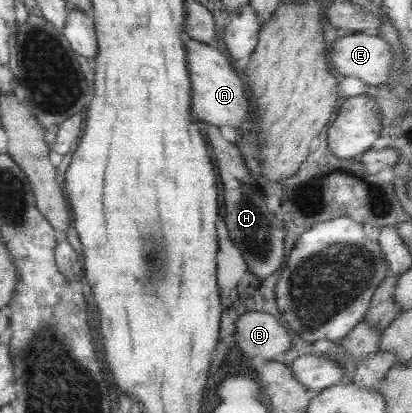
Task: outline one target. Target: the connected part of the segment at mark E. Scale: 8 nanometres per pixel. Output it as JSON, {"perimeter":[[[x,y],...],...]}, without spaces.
{"perimeter":[[[377,35],[339,36],[328,52],[328,64],[335,75],[354,77],[365,85],[385,83],[392,63],[388,43]]]}

